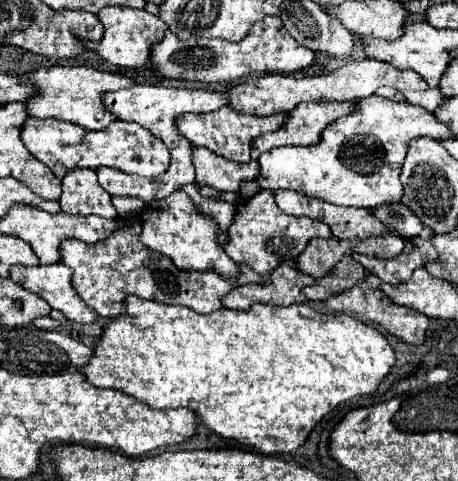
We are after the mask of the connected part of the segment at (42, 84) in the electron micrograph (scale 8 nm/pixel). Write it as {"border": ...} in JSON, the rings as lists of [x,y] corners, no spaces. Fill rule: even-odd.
{"border":[[[63,65],[37,69],[29,73],[29,79],[37,89],[37,95],[27,101],[31,117],[37,117],[37,119],[53,117],[53,119],[75,123],[91,131],[105,129],[107,125],[111,125],[111,121],[115,121],[115,115],[107,111],[107,107],[103,105],[103,93],[113,93],[117,89],[135,85],[133,79],[119,73],[107,73],[93,67],[63,67]]]}

